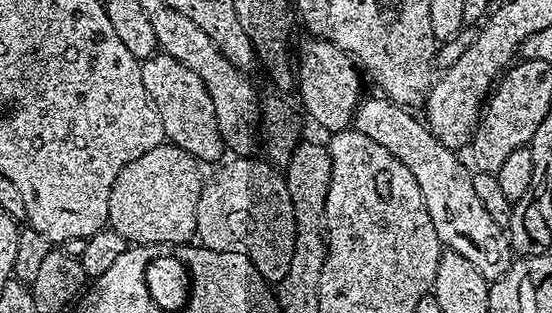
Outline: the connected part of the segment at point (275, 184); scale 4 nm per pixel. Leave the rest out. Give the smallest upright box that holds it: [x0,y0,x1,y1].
[196,158,296,283]

